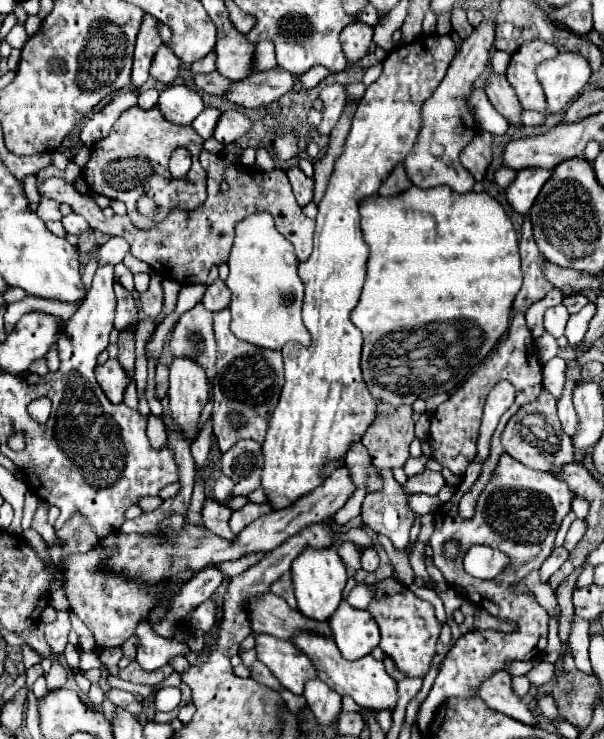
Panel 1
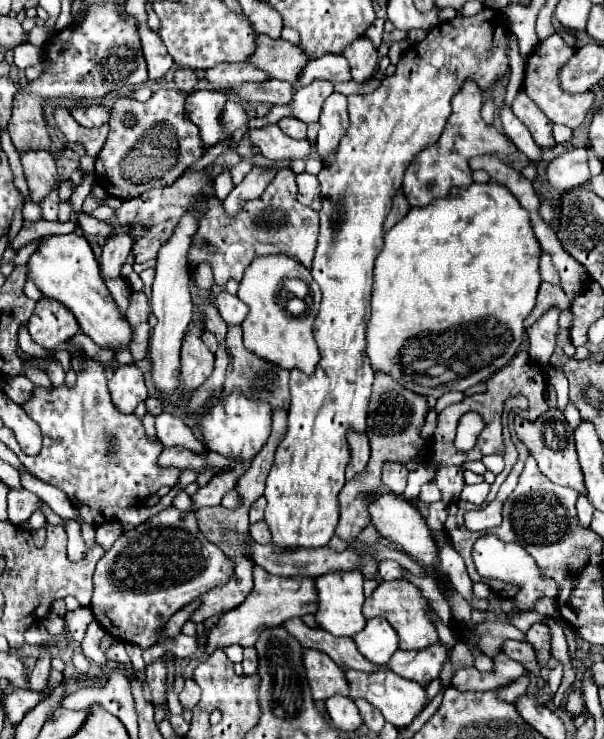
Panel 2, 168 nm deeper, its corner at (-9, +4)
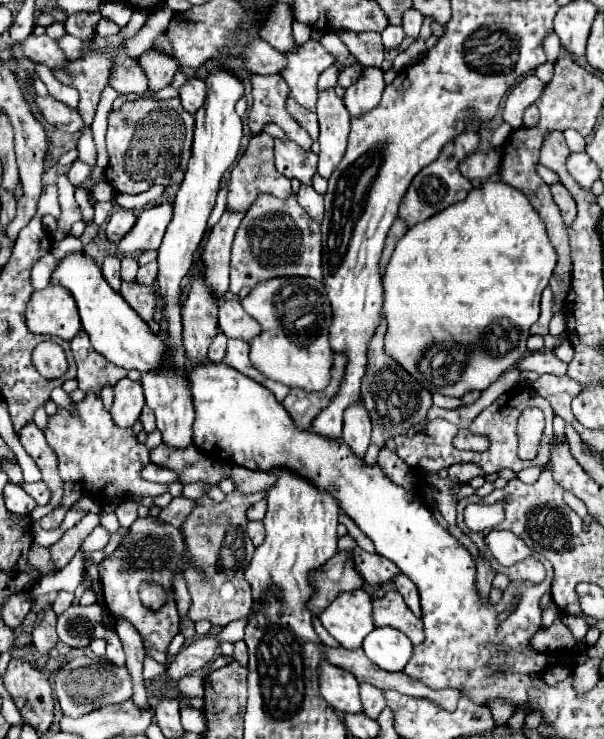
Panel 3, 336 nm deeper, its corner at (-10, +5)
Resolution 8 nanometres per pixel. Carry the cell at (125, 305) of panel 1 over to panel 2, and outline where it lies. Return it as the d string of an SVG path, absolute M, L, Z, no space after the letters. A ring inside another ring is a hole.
M121 277L107 279L105 284L112 297L114 297L114 301L118 303L120 311L124 313L124 311L126 311L126 307L128 307L128 303L130 303L130 287L126 285L126 281L124 281Z

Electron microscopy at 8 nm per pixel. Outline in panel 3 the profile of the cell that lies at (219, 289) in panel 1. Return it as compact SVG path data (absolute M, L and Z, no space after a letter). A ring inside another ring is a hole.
M227 298L219 306L219 328L227 338L241 340L251 340L261 330L261 326L243 310L237 298Z

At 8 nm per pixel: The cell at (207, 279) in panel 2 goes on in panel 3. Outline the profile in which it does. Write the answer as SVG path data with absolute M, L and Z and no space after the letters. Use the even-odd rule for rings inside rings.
M227 208L221 220L213 226L209 242L201 256L207 288L219 300L229 290L229 252L231 252L231 242L241 218L243 218L243 212L241 214L231 212L231 208Z

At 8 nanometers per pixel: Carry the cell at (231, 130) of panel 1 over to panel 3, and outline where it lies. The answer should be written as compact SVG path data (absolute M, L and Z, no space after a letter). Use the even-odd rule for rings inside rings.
M275 138L275 166L287 178L297 178L301 184L311 184L311 174L317 170L317 154L303 150L291 140Z

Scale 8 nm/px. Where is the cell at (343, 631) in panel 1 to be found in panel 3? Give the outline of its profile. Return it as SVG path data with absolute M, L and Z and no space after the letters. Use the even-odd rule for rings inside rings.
M393 626L375 628L365 640L363 650L369 660L387 672L401 672L411 658L411 640Z

